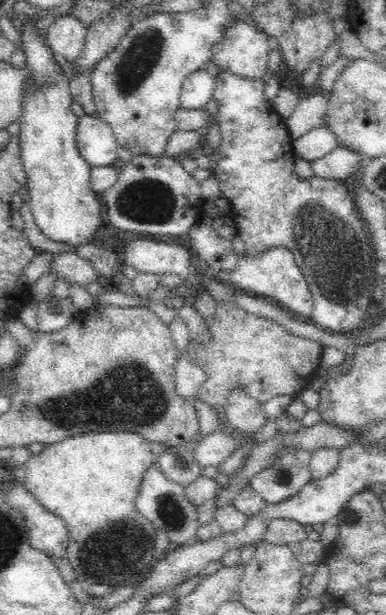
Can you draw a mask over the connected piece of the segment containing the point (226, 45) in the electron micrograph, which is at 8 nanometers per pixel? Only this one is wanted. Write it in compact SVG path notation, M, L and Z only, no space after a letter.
M232 16L232 22L226 27L223 38L212 51L212 62L221 71L229 71L249 79L265 79L268 74L269 40L269 36L255 26L239 22Z

